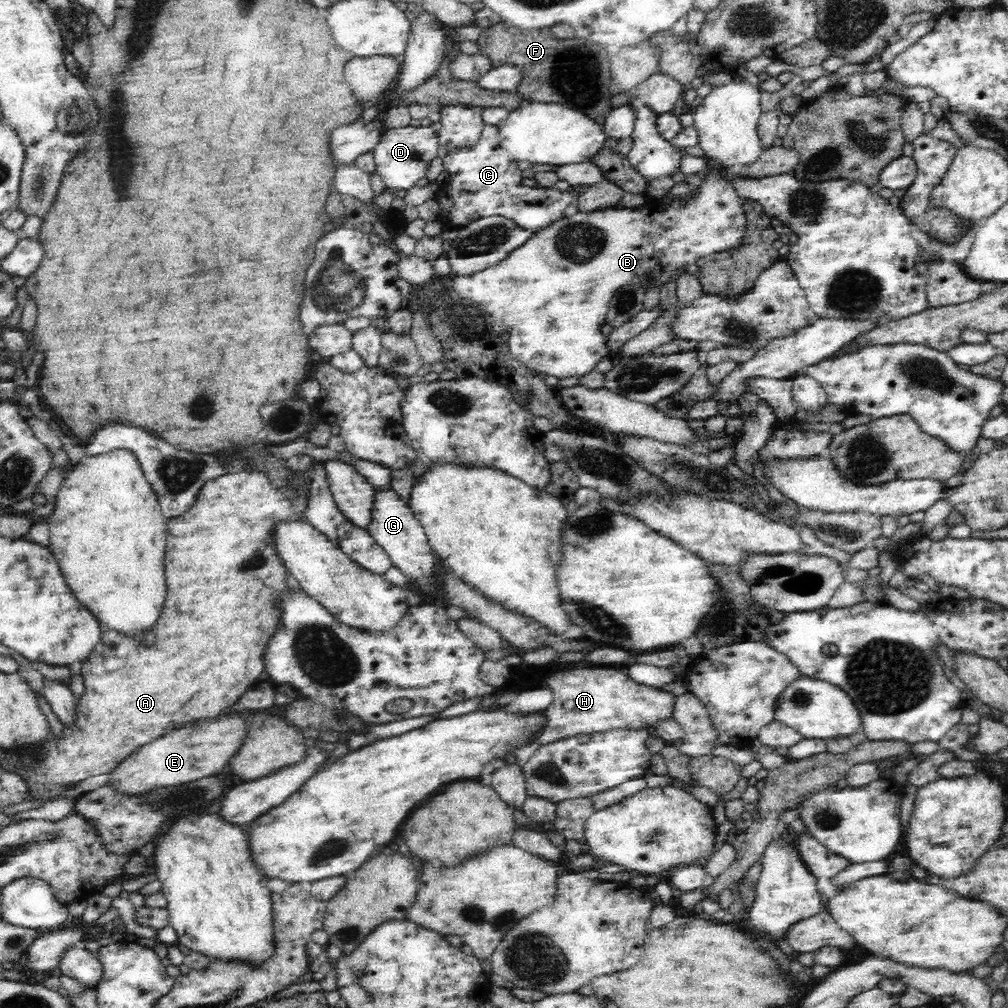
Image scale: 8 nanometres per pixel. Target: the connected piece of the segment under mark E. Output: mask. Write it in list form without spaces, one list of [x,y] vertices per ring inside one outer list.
[[[241,713],[219,715],[212,720],[202,720],[192,725],[178,728],[137,748],[132,754],[123,758],[108,774],[107,786],[126,796],[142,796],[154,792],[158,788],[168,788],[186,784],[194,780],[223,774],[227,770],[230,757],[236,752],[245,735],[246,721]]]

